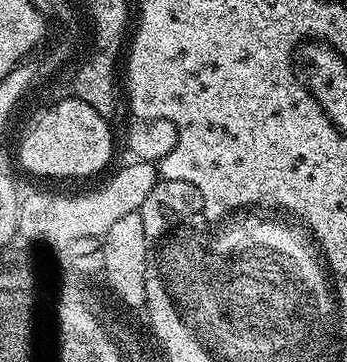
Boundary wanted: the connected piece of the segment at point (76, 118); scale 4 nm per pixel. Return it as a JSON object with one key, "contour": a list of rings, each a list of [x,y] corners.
{"contour":[[[79,98],[55,101],[34,122],[18,146],[18,162],[38,178],[86,178],[98,174],[114,154],[114,138],[107,119]]]}

